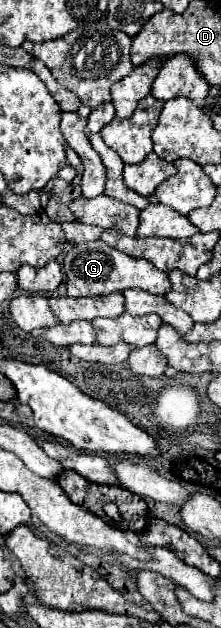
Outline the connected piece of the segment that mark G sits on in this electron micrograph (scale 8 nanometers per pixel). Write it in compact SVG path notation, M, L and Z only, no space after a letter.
M89 241L71 247L71 251L63 259L63 269L67 273L67 295L69 297L93 297L93 295L109 295L125 289L143 289L153 295L165 295L171 289L169 275L161 273L157 267L147 263L145 259L129 257L103 241Z

